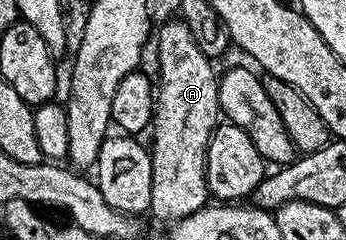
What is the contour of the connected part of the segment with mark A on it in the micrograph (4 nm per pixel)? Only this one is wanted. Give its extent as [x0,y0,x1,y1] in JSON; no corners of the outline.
[150,18,221,222]

